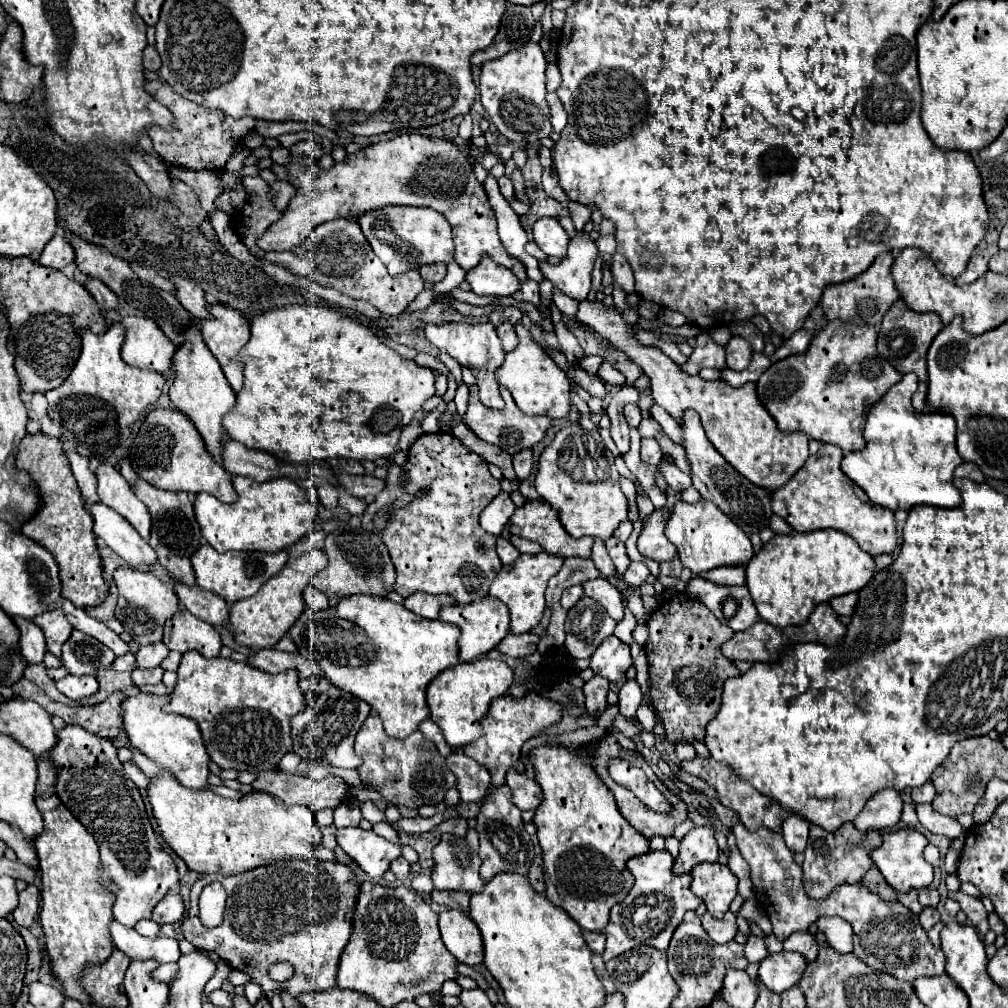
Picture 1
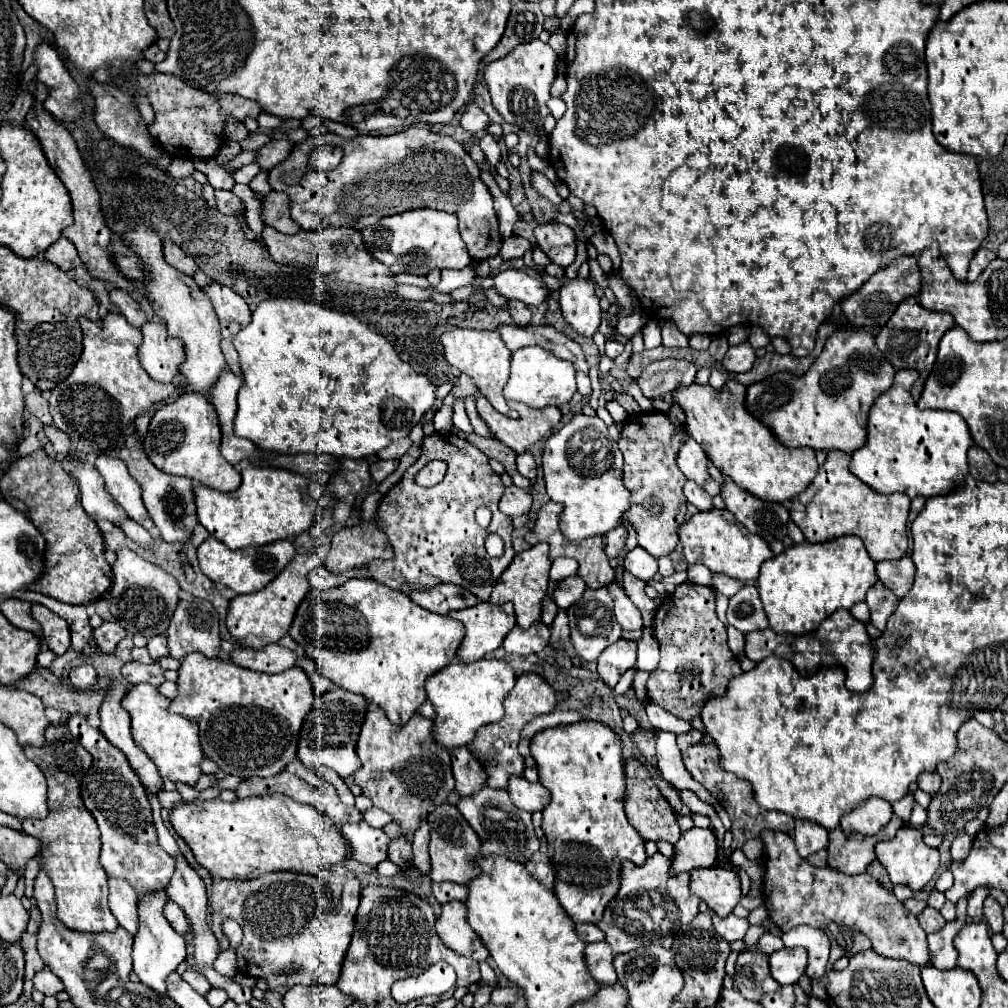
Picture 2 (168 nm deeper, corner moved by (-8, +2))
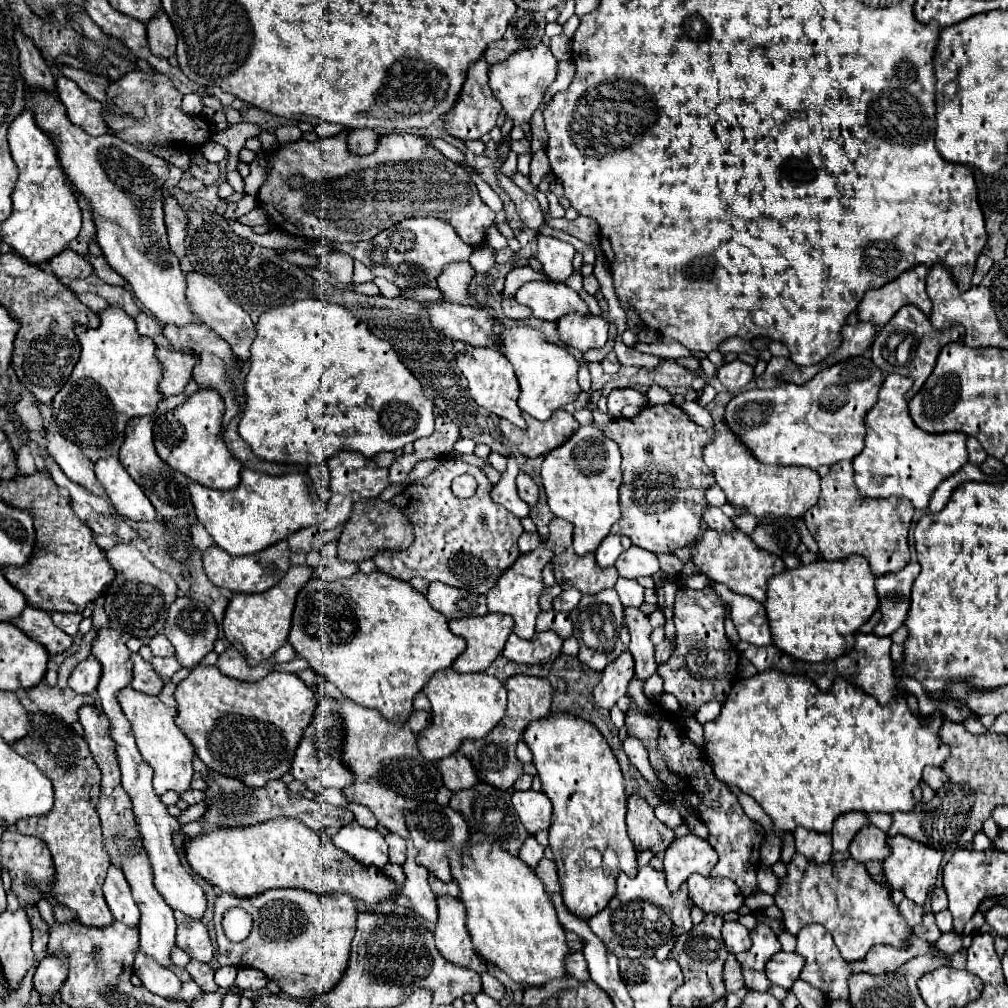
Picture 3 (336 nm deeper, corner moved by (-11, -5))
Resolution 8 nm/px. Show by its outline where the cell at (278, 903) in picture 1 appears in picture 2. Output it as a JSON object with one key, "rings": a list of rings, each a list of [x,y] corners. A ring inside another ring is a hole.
{"rings":[[[330,870],[326,876],[338,878],[324,880],[310,874],[270,872],[256,880],[214,880],[210,890],[212,932],[220,940],[220,950],[224,952],[228,950],[228,940],[222,934],[222,920],[236,918],[240,922],[244,930],[244,940],[236,948],[240,974],[266,978],[270,990],[296,984],[336,984],[354,930],[360,882],[350,872],[334,874]],[[286,964],[298,964],[300,974],[278,976],[276,968]]]}

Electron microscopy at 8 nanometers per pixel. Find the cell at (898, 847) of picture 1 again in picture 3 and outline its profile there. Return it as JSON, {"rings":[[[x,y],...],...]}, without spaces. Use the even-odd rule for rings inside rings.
{"rings":[[[905,835],[889,837],[887,845],[891,849],[891,855],[883,861],[883,871],[887,875],[889,885],[893,889],[901,889],[905,893],[905,897],[911,899],[913,903],[923,905],[925,899],[927,899],[929,889],[937,881],[937,873],[939,873],[939,867],[941,867],[943,853],[939,849],[933,849],[933,847],[927,847],[927,845],[919,843],[919,841],[913,841],[909,837],[905,837]]]}

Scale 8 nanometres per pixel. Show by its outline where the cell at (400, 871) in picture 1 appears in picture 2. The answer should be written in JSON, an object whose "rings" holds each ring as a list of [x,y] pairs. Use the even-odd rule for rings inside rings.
{"rings":[[[400,836],[400,838],[394,838],[394,840],[390,842],[390,848],[388,848],[388,858],[390,858],[394,864],[402,866],[406,860],[412,858],[412,846],[410,846],[402,836]]]}

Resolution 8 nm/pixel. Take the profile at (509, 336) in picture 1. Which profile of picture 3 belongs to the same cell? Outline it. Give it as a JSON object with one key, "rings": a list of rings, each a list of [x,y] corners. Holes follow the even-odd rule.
{"rings":[[[513,297],[507,299],[507,301],[503,301],[501,305],[503,305],[503,313],[505,313],[507,317],[511,317],[511,319],[521,321],[521,319],[531,317],[531,309],[529,309],[529,307],[523,307],[523,305],[519,305],[519,303],[515,303]]]}

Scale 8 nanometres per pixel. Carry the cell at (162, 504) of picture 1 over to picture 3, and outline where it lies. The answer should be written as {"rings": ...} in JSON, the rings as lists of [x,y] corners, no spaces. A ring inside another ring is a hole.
{"rings":[[[147,415],[147,417],[135,417],[135,421],[131,421],[131,425],[127,425],[127,437],[125,437],[125,443],[119,451],[119,461],[127,469],[127,473],[139,483],[143,493],[149,497],[157,515],[161,515],[163,521],[167,523],[175,515],[187,517],[193,511],[193,505],[189,499],[189,479],[181,473],[173,471],[169,465],[165,465],[159,459],[159,455],[155,453],[153,431],[151,431],[153,423],[151,421],[153,421],[153,415]]]}

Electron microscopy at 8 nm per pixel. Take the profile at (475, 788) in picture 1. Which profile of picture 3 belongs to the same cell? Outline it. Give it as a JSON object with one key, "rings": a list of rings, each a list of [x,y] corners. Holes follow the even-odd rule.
{"rings":[[[453,753],[451,757],[443,759],[437,763],[441,773],[443,773],[443,783],[451,791],[463,791],[463,789],[473,789],[479,783],[477,773],[473,771],[473,765],[463,753]]]}

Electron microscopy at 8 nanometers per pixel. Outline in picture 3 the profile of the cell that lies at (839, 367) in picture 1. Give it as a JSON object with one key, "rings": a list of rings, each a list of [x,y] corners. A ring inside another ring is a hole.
{"rings":[[[867,355],[839,361],[805,385],[779,385],[775,389],[749,389],[737,393],[727,409],[725,421],[751,453],[767,465],[801,465],[817,469],[839,461],[851,461],[863,451],[865,415],[877,403],[885,373]]]}

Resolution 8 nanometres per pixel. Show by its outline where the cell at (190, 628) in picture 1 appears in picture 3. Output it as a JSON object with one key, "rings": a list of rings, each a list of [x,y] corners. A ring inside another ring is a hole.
{"rings":[[[177,597],[175,605],[169,609],[167,625],[165,625],[165,637],[173,643],[175,647],[175,657],[181,667],[195,667],[201,663],[201,659],[213,651],[213,645],[217,641],[217,623],[213,619],[213,613],[199,601],[191,597]]]}

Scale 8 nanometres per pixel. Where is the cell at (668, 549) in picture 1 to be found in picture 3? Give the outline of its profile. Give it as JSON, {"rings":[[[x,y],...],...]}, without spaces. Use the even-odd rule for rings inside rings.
{"rings":[[[649,405],[633,419],[623,419],[623,417],[613,419],[603,429],[603,433],[619,445],[623,457],[621,461],[623,483],[621,483],[621,499],[619,499],[623,517],[613,525],[611,533],[627,535],[633,541],[633,545],[647,549],[655,555],[675,553],[677,549],[691,545],[699,535],[703,505],[707,505],[705,489],[715,483],[701,453],[701,447],[713,437],[713,429],[703,429],[691,423],[689,417],[675,405]]]}

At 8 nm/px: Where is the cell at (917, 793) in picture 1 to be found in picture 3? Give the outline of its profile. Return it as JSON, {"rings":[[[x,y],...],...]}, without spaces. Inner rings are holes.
{"rings":[[[925,767],[923,771],[923,781],[933,789],[939,791],[947,783],[947,775],[939,767]]]}

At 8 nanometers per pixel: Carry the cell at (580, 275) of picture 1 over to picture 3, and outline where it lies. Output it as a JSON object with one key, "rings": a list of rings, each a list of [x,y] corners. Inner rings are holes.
{"rings":[[[567,313],[559,319],[557,333],[565,345],[571,345],[585,353],[591,347],[603,347],[607,343],[607,321],[595,315]]]}

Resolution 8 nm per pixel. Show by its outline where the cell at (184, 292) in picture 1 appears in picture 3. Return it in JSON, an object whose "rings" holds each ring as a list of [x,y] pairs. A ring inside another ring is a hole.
{"rings":[[[173,197],[165,199],[165,225],[167,225],[167,235],[169,235],[169,245],[171,251],[181,259],[185,255],[185,223],[187,217],[183,217],[183,211],[175,205]]]}

